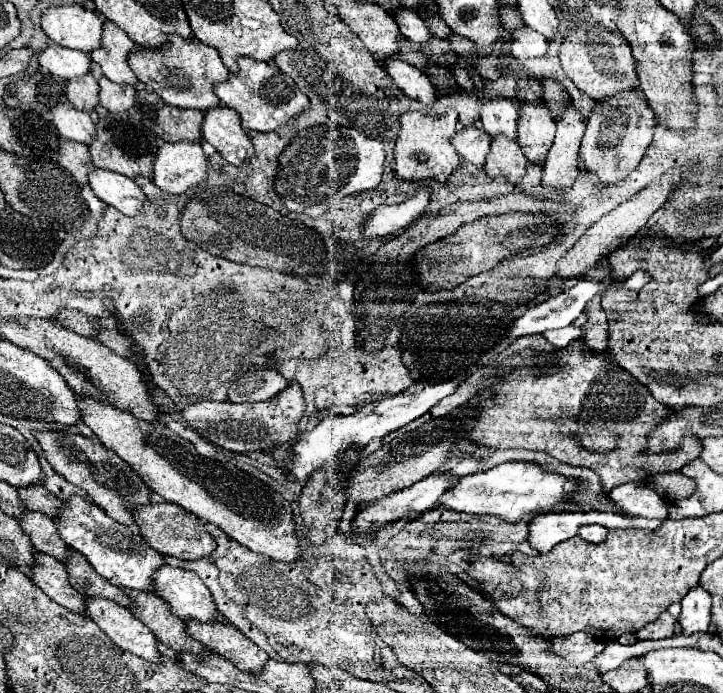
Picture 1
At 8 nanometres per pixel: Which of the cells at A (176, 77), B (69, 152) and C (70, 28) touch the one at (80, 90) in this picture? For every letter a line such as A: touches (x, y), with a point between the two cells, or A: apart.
A: apart
B: apart
C: apart

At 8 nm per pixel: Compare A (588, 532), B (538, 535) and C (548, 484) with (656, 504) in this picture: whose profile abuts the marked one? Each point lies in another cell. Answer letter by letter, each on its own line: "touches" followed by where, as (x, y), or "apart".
A: apart
B: touches (641, 517)
C: apart

